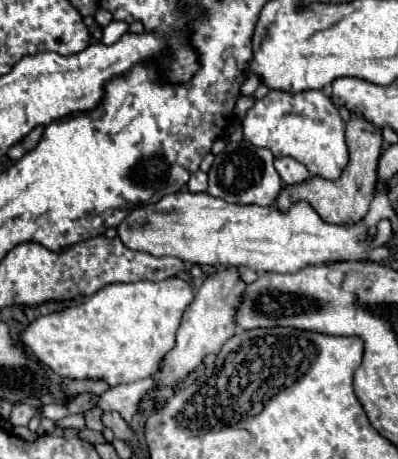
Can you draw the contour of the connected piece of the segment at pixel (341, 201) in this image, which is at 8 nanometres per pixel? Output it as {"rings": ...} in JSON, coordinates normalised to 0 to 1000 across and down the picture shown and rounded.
{"rings":[[[884,251],[869,268],[869,312],[879,329],[879,351],[864,364],[859,381],[844,394],[824,394],[814,386],[774,386],[774,394],[744,403],[714,403],[693,434],[704,460],[719,460],[734,442],[764,434],[794,455],[794,464],[804,464],[804,473],[814,473],[814,481],[894,486],[920,468],[945,412],[945,386],[950,386],[945,364],[960,325],[960,285],[940,277],[930,264],[920,264],[915,255]]]}

